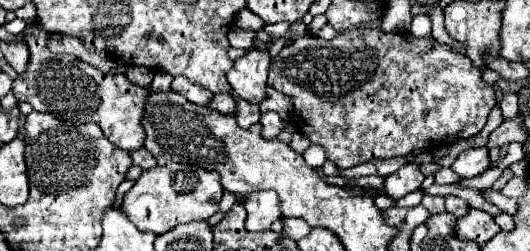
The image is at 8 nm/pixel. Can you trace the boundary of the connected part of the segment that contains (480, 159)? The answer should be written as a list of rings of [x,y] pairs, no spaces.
[[[468,148],[468,150],[460,152],[456,162],[452,164],[452,170],[460,178],[474,178],[488,168],[490,168],[488,148]]]

